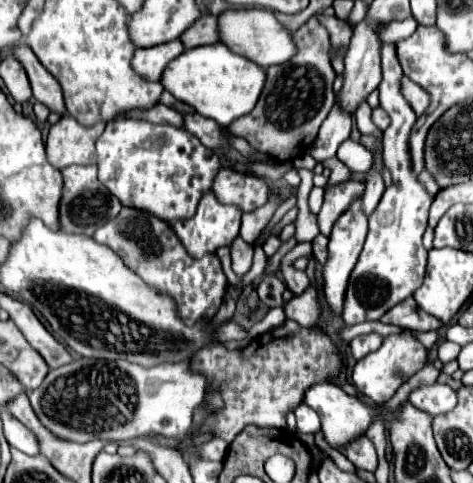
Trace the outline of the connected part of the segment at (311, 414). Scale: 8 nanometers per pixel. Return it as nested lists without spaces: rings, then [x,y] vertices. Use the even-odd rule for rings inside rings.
[[[300,404],[296,410],[296,420],[298,420],[298,430],[296,432],[302,432],[302,434],[314,434],[320,430],[320,420],[318,420],[318,414],[306,406],[306,404]]]

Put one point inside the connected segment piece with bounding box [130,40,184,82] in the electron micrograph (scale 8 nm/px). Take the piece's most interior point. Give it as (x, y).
(149, 62)

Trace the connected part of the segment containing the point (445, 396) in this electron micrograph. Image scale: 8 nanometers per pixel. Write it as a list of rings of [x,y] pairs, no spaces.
[[[434,382],[430,386],[414,390],[408,400],[418,410],[422,410],[430,416],[438,416],[438,414],[450,412],[456,406],[456,392],[448,384]]]

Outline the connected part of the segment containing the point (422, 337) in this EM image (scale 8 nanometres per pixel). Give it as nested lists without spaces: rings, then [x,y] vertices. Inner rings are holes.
[[[420,332],[420,334],[416,334],[418,336],[418,340],[426,346],[426,348],[436,348],[438,346],[438,342],[440,342],[440,332]]]

